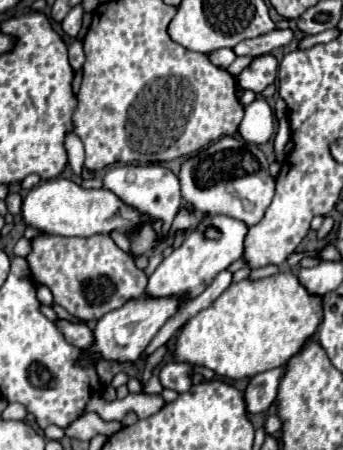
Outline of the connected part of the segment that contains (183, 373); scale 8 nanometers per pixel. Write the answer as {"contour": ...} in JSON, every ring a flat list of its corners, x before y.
{"contour":[[165,362,159,370,159,382,163,388,187,392,191,388,191,366,185,362]]}

